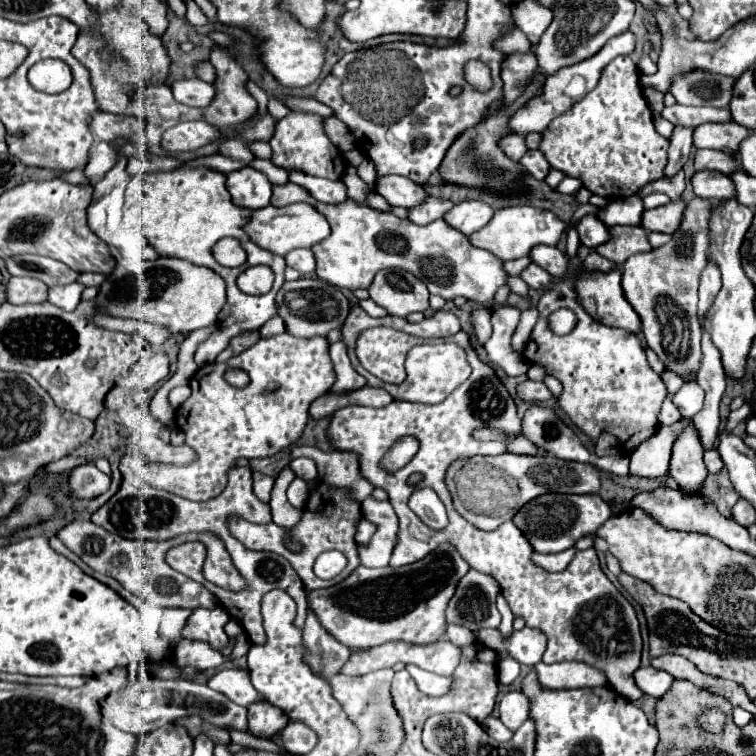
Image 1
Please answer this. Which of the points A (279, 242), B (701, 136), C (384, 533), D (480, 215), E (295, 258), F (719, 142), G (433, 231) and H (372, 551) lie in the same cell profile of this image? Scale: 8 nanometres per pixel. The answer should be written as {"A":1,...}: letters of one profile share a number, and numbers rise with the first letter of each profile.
{"A":1,"B":2,"C":3,"D":4,"E":5,"F":2,"G":6,"H":3}

